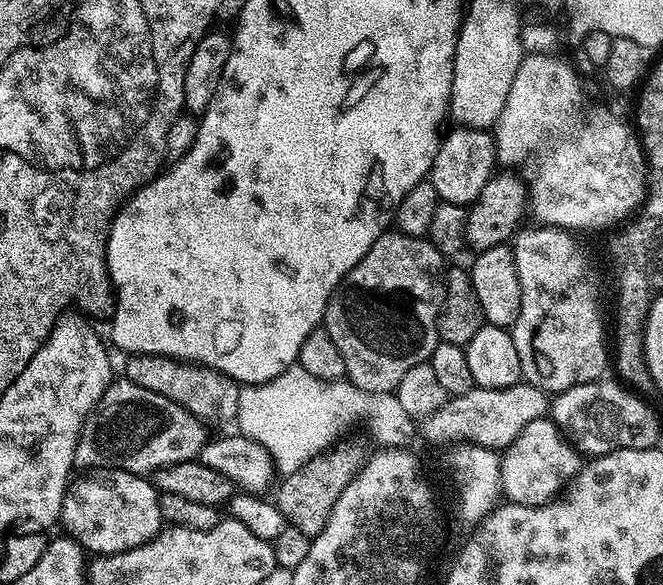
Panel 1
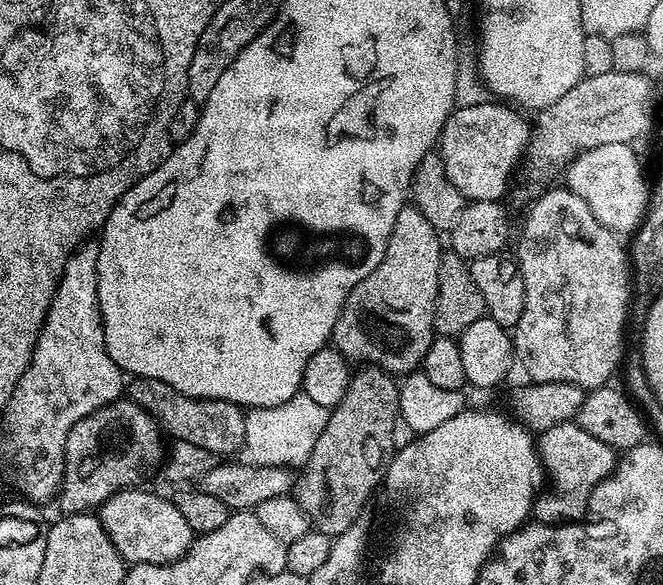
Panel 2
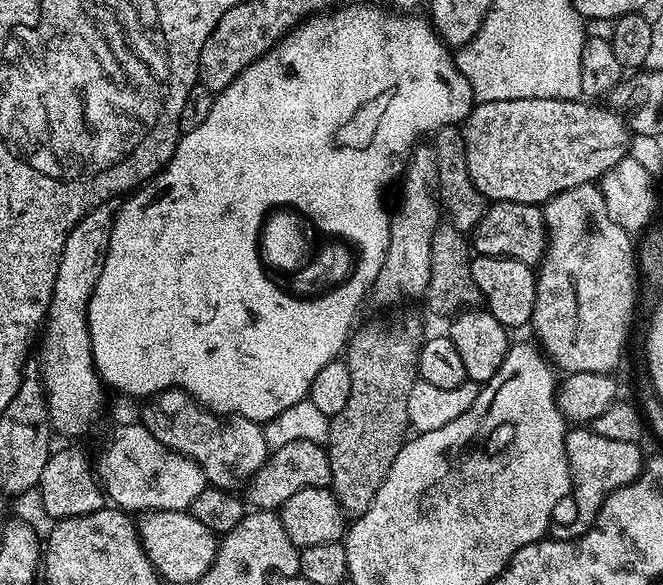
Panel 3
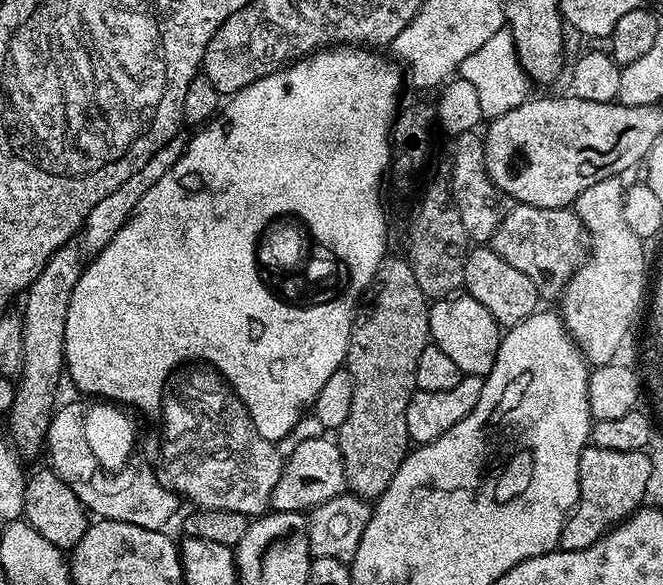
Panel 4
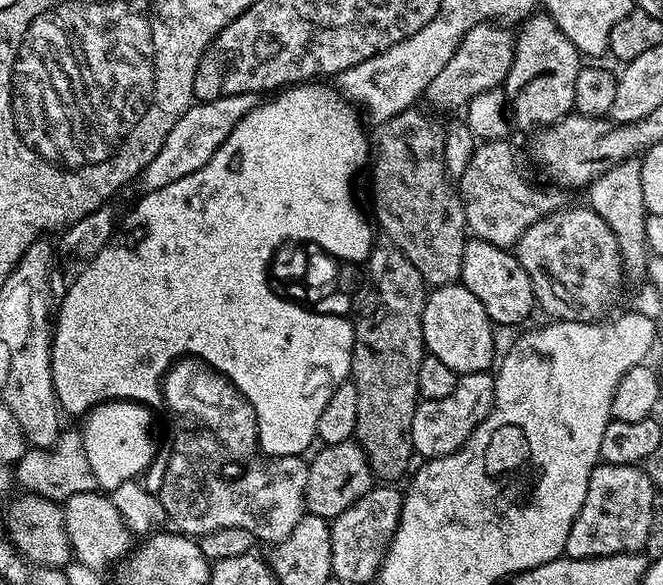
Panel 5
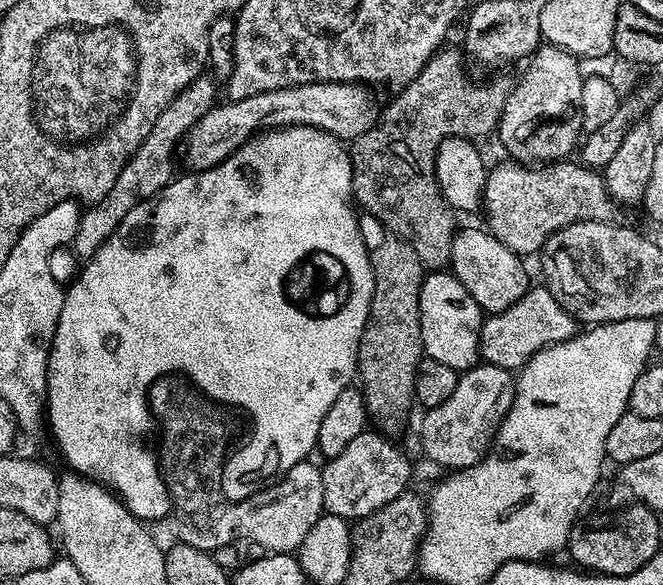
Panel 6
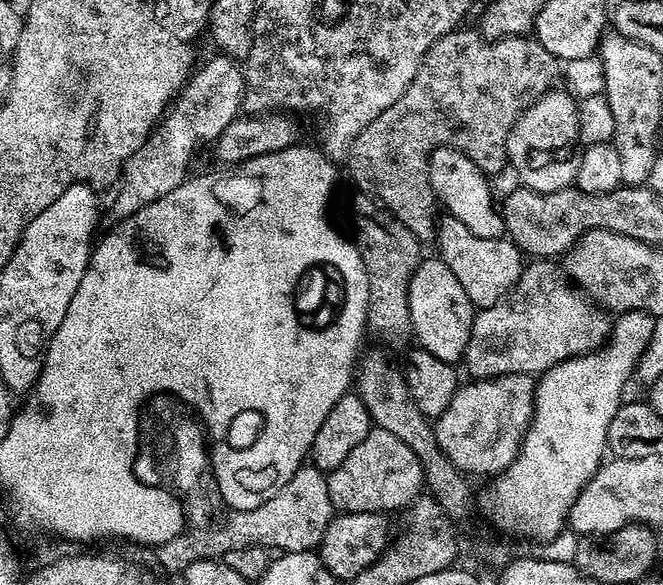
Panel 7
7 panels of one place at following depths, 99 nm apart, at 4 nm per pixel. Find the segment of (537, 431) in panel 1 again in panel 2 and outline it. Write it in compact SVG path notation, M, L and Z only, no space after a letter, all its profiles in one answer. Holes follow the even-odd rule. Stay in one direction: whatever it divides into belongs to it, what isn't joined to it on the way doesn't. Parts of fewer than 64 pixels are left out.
M569 422L555 424L539 433L538 451L550 488L552 484L552 496L537 495L535 519L541 524L583 521L590 512L590 494L616 469L617 449L606 446L606 442L598 442L594 434L586 434L579 424Z

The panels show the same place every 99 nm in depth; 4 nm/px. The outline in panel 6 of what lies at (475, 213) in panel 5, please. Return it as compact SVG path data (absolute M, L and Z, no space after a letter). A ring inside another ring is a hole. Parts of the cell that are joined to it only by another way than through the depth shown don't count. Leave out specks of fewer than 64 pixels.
M505 162L491 169L484 184L482 212L488 215L487 231L521 258L539 253L544 243L558 230L574 222L619 221L621 205L606 190L604 177L583 163L552 162L547 166L529 166Z

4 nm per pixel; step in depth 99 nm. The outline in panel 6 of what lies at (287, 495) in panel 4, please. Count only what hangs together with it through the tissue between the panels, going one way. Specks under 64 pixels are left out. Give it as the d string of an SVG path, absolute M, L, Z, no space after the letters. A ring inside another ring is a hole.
M365 430L346 446L346 450L342 450L342 454L331 457L323 465L324 507L331 515L359 522L409 491L411 480L412 464L396 442L379 431Z

